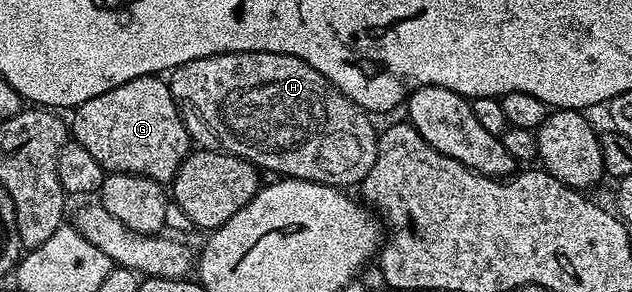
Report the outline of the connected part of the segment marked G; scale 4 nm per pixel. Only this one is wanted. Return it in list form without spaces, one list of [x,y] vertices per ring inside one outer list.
[[[147,74],[94,100],[86,100],[71,111],[70,134],[109,174],[141,174],[161,184],[171,183],[194,143],[180,115],[181,107],[163,77]]]

